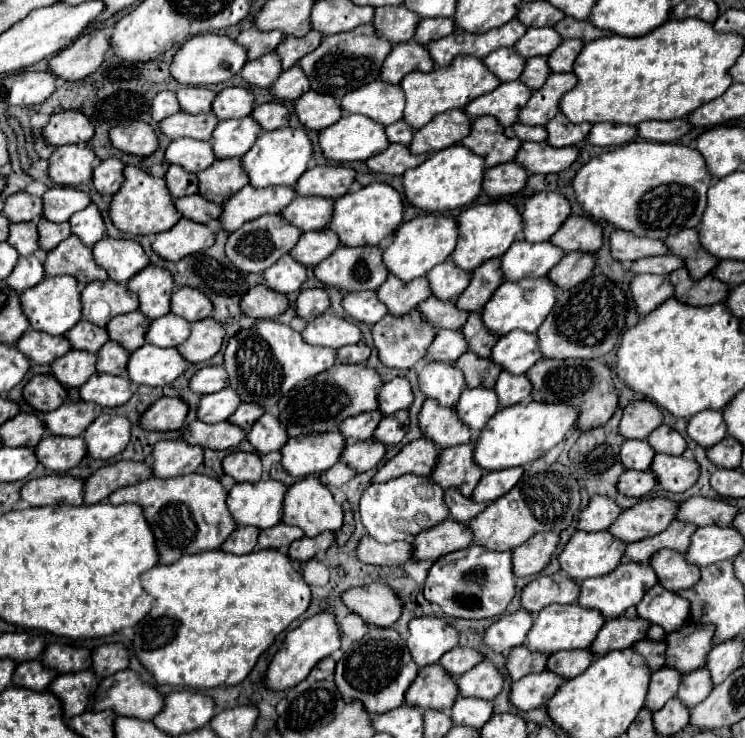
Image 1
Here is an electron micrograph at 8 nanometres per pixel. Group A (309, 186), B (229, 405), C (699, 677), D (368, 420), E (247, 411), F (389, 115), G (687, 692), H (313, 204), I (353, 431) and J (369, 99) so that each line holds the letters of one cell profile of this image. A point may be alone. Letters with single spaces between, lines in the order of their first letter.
A
B
C G
D I
E
F J
H

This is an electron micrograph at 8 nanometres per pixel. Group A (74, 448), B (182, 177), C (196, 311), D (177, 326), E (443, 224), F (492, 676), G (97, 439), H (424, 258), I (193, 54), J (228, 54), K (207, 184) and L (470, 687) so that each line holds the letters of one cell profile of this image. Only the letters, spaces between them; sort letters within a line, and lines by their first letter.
A
B
C
D
E H
F L
G
I J
K

